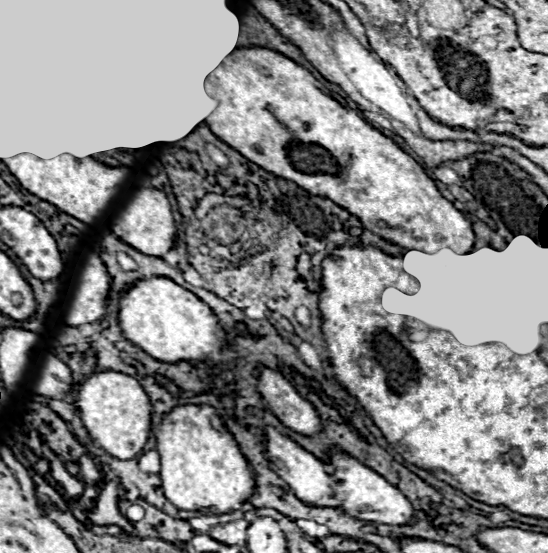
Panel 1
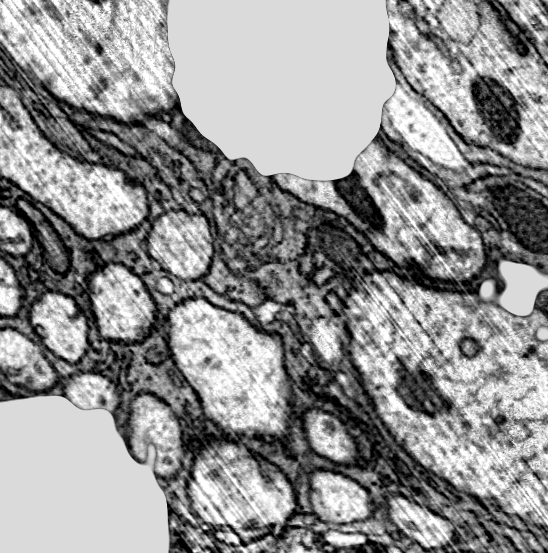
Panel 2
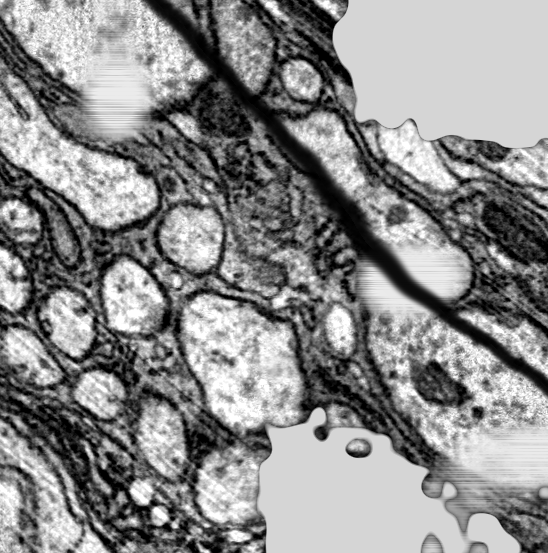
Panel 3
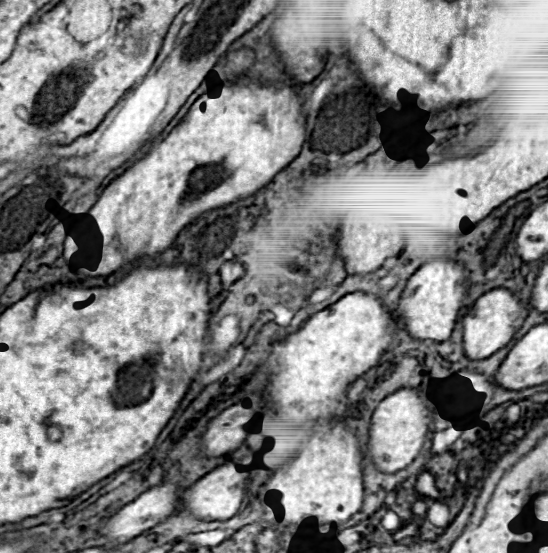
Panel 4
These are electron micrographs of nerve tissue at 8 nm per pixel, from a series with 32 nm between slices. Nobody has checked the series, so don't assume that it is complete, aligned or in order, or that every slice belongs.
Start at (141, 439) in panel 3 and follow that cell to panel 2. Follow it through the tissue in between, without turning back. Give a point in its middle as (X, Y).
(152, 433)

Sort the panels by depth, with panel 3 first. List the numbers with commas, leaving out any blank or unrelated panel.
3, 2, 4, 1

